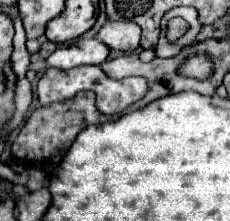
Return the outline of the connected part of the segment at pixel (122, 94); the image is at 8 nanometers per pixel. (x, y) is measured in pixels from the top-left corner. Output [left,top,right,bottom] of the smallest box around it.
[38,65,148,115]

